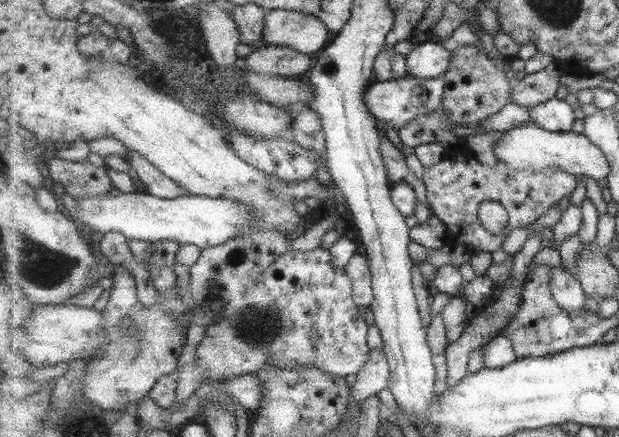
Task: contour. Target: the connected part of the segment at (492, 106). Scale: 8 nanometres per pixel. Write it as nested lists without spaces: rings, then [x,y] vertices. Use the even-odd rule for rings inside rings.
[[[463,46],[454,50],[446,77],[444,106],[458,125],[476,128],[482,120],[498,114],[506,104],[513,102],[513,80],[481,46]]]

